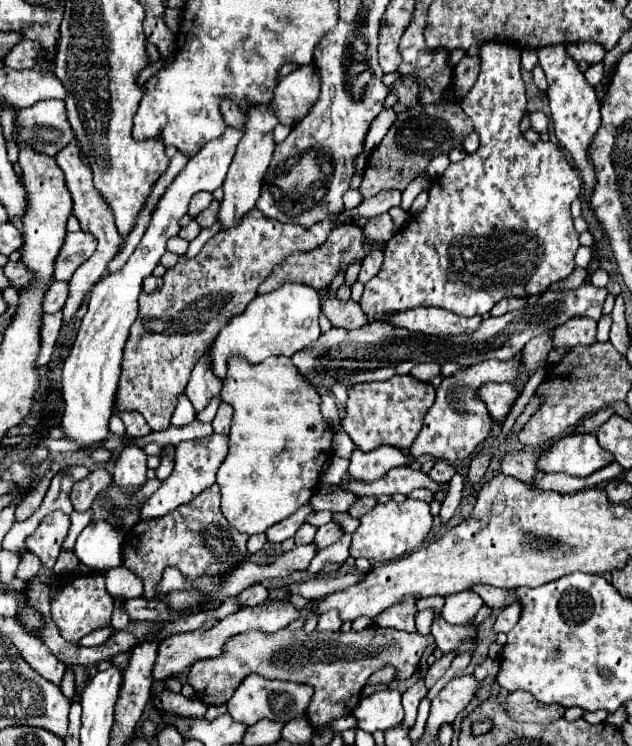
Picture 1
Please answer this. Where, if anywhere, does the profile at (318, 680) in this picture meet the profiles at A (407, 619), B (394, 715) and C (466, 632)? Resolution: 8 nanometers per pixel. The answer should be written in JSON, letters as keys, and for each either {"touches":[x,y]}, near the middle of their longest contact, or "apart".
{"A":{"touches":[394,627]},"B":{"touches":[357,705]},"C":{"touches":[434,638]}}

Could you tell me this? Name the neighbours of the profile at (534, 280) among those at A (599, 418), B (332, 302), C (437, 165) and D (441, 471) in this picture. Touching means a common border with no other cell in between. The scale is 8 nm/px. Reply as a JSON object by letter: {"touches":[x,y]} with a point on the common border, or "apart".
{"A":"apart","B":{"touches":[363,311]},"C":{"touches":[442,173]},"D":"apart"}

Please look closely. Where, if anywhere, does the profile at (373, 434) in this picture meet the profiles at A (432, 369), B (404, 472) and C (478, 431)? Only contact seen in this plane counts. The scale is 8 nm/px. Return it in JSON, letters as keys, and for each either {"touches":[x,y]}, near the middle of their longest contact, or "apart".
{"A":{"touches":[418,379]},"B":"apart","C":{"touches":[423,418]}}

